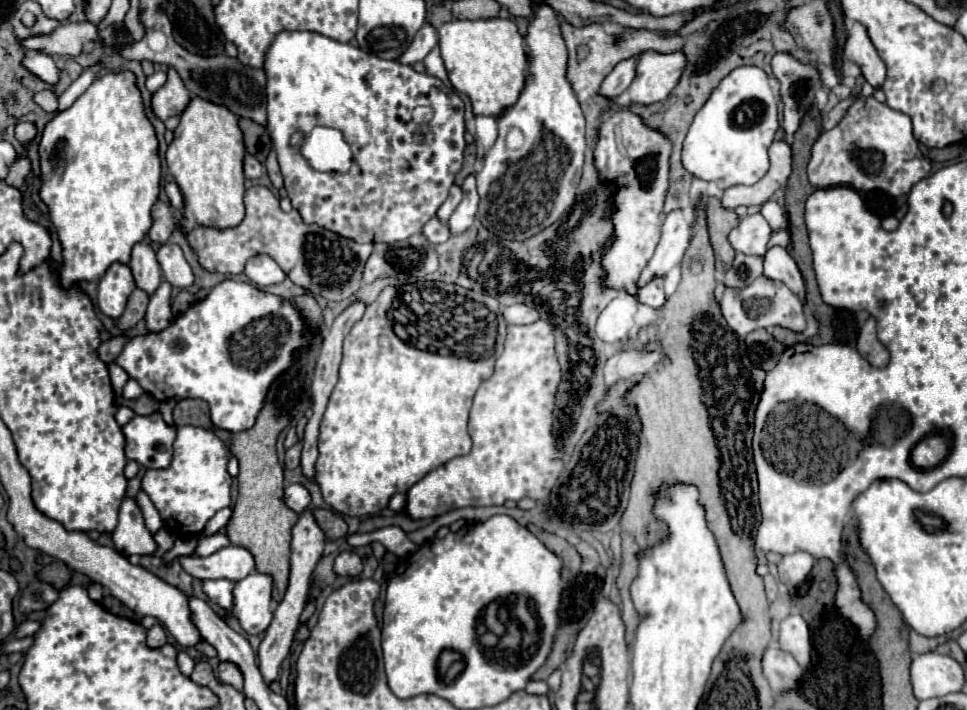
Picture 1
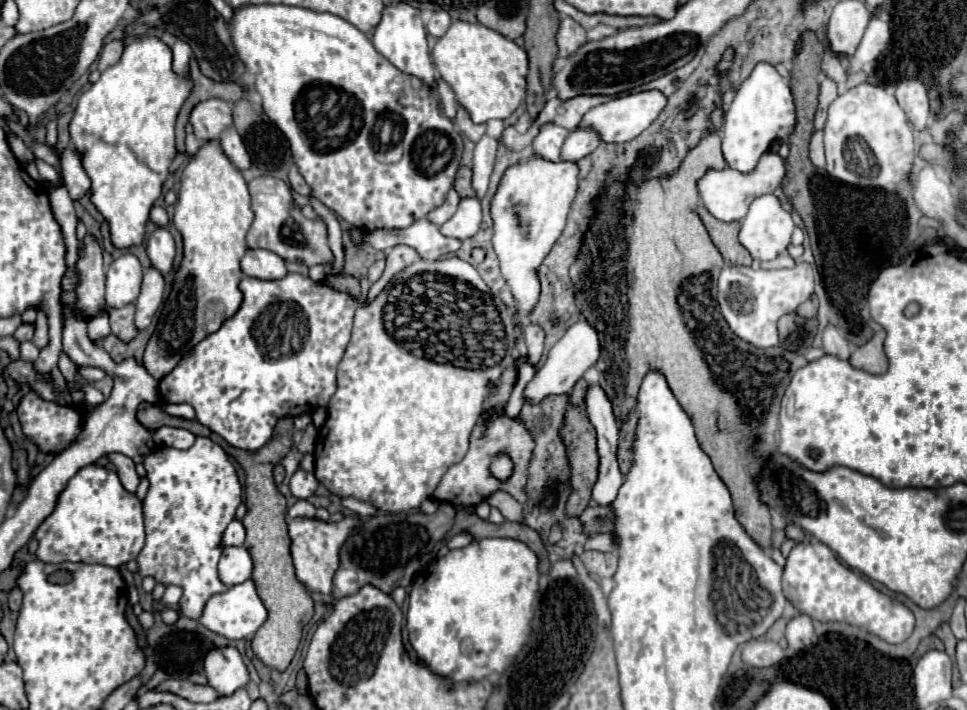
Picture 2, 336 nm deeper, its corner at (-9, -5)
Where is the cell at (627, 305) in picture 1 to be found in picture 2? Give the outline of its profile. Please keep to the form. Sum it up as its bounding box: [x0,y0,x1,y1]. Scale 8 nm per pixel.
[522,319,600,405]

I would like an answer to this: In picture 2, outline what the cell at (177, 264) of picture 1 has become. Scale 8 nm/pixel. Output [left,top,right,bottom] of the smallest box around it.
[146,227,176,273]

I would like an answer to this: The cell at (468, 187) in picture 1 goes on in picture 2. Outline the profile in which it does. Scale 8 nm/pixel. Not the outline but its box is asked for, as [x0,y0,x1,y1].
[440,197,482,241]

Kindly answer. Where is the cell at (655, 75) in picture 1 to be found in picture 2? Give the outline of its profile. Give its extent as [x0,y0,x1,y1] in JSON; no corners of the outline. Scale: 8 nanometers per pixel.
[578,91,666,143]

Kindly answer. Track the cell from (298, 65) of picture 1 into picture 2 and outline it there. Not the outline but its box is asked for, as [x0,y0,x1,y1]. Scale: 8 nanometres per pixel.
[228,3,464,231]

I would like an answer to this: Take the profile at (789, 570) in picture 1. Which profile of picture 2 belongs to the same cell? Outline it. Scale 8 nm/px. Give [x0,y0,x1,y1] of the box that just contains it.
[782,541,914,645]

